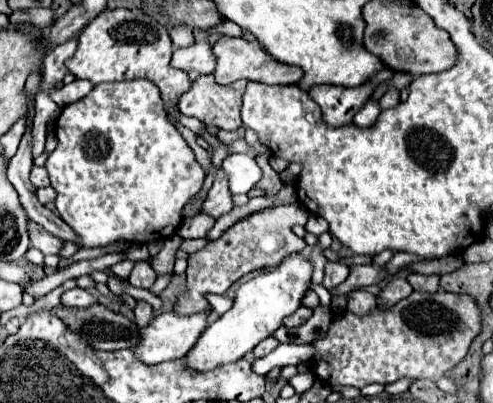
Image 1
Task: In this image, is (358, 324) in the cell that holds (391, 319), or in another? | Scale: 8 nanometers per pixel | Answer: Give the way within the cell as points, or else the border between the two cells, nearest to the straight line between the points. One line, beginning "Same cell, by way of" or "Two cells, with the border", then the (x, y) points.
Same cell, by way of (382, 314)

